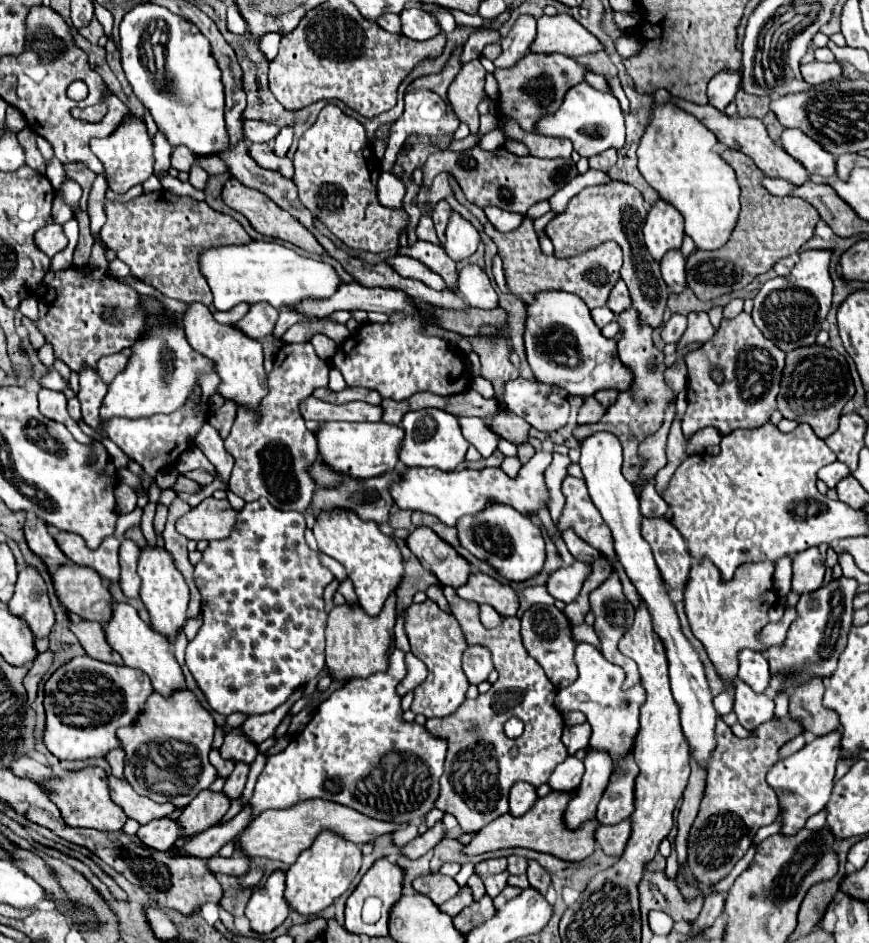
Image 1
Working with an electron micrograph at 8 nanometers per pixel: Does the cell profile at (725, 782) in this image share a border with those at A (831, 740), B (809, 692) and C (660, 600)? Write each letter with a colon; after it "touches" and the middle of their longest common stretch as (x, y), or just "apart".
A: touches (773, 788)
B: touches (797, 722)
C: touches (715, 745)

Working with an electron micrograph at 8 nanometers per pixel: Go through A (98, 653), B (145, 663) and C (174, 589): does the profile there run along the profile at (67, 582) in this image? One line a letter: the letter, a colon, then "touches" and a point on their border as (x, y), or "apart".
A: touches (94, 621)
B: touches (111, 614)
C: apart

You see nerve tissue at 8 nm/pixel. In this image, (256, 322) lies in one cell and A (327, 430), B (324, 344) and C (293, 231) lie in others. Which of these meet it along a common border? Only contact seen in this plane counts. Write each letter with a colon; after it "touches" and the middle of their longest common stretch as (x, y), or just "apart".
A: apart
B: apart
C: apart

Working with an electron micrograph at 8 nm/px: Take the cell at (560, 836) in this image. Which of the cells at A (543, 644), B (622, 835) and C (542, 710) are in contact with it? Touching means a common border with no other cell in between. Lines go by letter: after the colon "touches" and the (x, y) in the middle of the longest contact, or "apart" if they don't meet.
A: apart
B: touches (593, 835)
C: touches (491, 821)

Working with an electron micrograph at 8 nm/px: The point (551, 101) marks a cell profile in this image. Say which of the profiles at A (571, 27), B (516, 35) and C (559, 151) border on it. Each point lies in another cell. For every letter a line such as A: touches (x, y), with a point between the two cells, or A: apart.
A: touches (553, 52)
B: touches (514, 64)
C: touches (519, 128)

